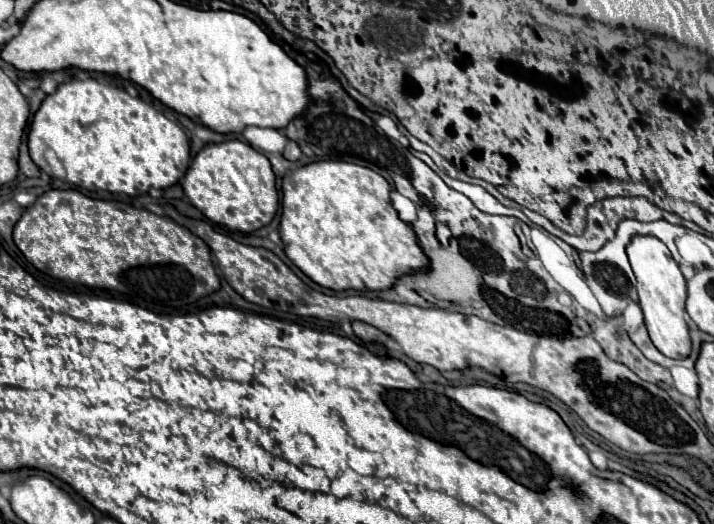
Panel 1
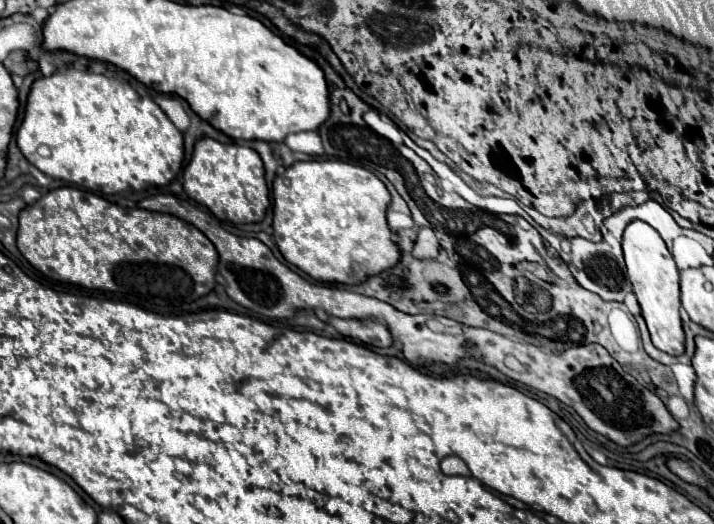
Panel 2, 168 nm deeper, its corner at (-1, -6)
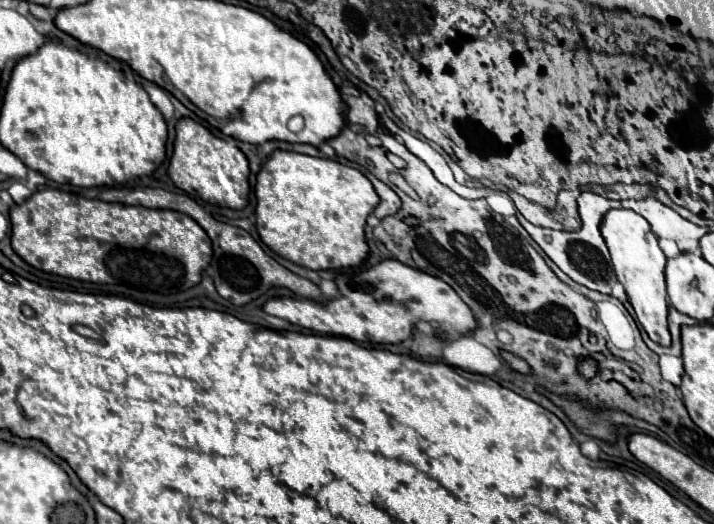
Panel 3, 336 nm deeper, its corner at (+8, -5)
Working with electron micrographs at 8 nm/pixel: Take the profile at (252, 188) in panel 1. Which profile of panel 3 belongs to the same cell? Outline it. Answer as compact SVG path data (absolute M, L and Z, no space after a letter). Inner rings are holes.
M192 118L178 120L174 152L168 164L168 176L180 190L210 204L240 210L248 202L248 174L248 160L234 144L216 138L208 128L204 128Z

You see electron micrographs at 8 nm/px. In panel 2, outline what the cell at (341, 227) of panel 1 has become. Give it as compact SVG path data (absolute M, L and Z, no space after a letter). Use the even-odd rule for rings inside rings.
M297 161L283 177L273 181L273 237L281 255L303 273L327 285L357 285L401 261L401 249L393 241L385 211L391 195L371 171L345 161Z

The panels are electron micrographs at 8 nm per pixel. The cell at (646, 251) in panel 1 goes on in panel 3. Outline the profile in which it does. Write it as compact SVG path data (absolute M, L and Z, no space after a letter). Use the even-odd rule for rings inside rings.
M612 208L604 214L600 222L600 232L610 250L610 258L612 258L618 282L624 286L628 294L628 302L632 304L640 324L644 326L644 330L654 342L662 346L670 346L670 332L666 322L666 316L668 316L666 280L664 280L666 256L660 250L656 234L652 232L650 224L634 210Z

